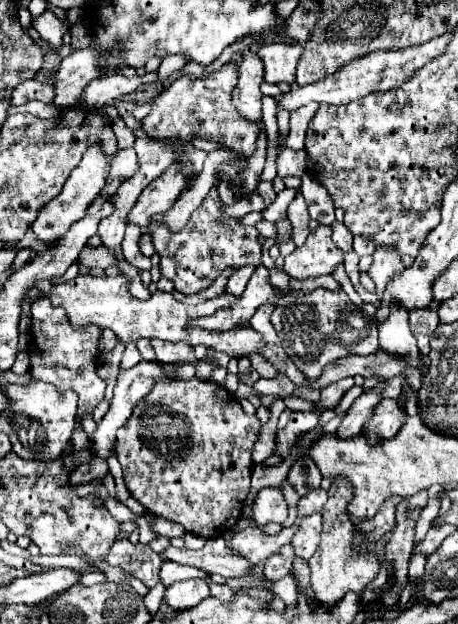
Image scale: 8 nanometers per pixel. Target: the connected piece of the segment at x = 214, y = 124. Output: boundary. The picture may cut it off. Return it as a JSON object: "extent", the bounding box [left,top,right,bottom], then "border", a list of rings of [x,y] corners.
{"extent":[142,63,260,157],"border":[[[226,63],[222,65],[220,71],[214,71],[204,79],[188,79],[188,77],[176,79],[170,87],[166,87],[166,91],[162,91],[150,103],[150,113],[142,119],[142,129],[150,139],[192,143],[194,137],[200,137],[206,141],[224,143],[238,155],[252,157],[252,153],[256,151],[256,139],[260,127],[254,127],[254,123],[246,123],[242,115],[238,115],[238,111],[234,111],[232,107],[230,93],[234,89],[236,77],[238,67],[234,63]]]}

